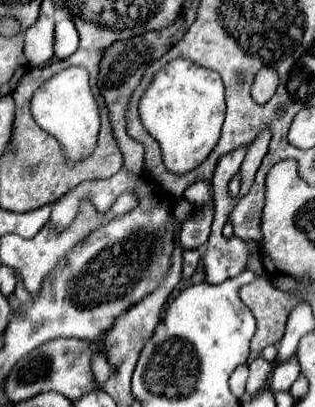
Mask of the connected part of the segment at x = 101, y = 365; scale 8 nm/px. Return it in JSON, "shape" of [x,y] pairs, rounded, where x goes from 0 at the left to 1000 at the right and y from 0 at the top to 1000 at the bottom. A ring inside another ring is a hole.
{"shape":[[[295,848],[295,857],[292,912],[302,934],[324,948],[327,941],[346,931],[352,907],[346,907],[346,897],[340,897],[340,887],[333,887],[333,872],[314,862],[311,853]]]}

